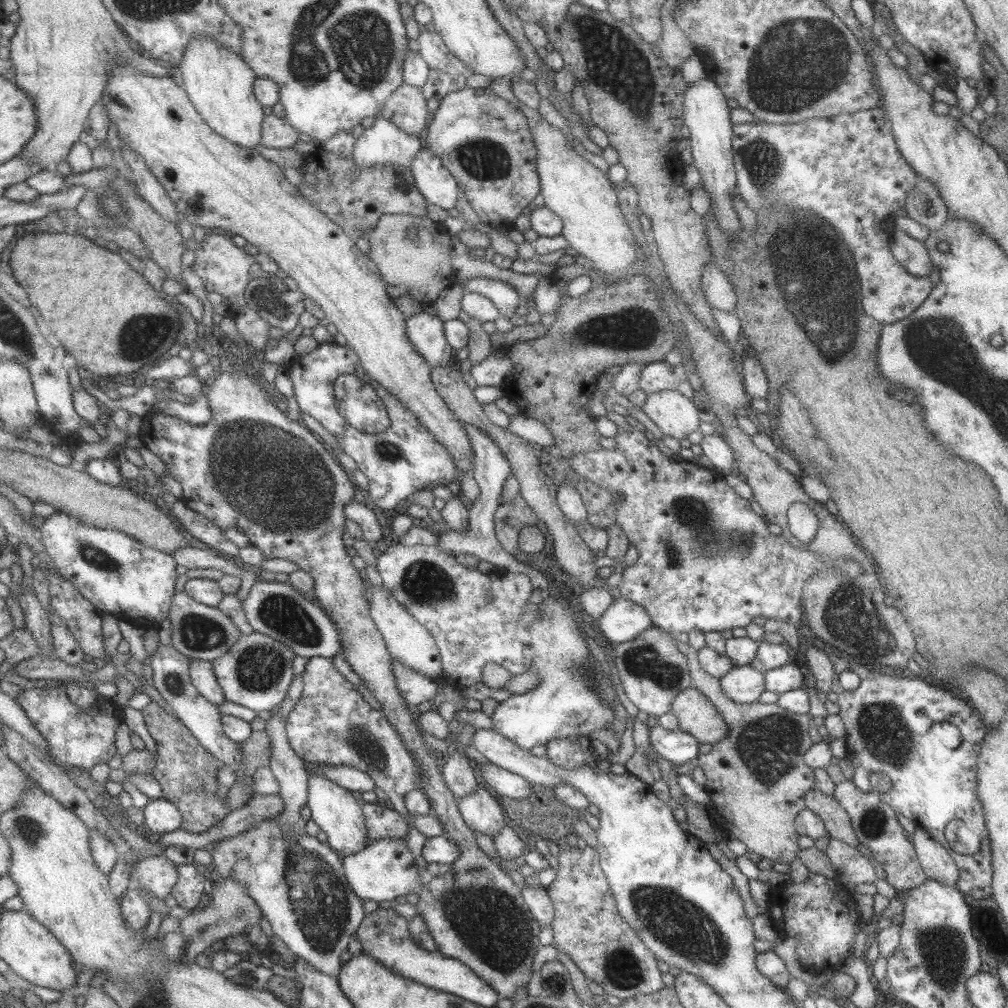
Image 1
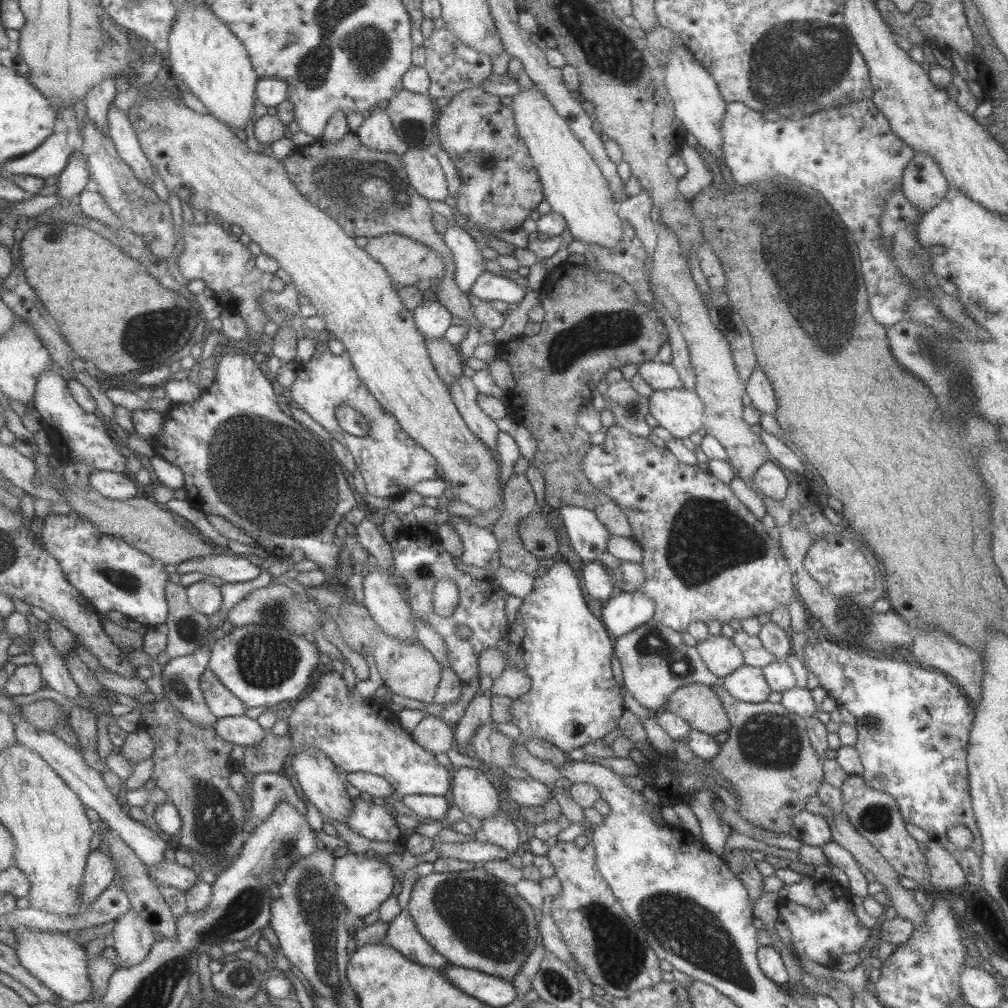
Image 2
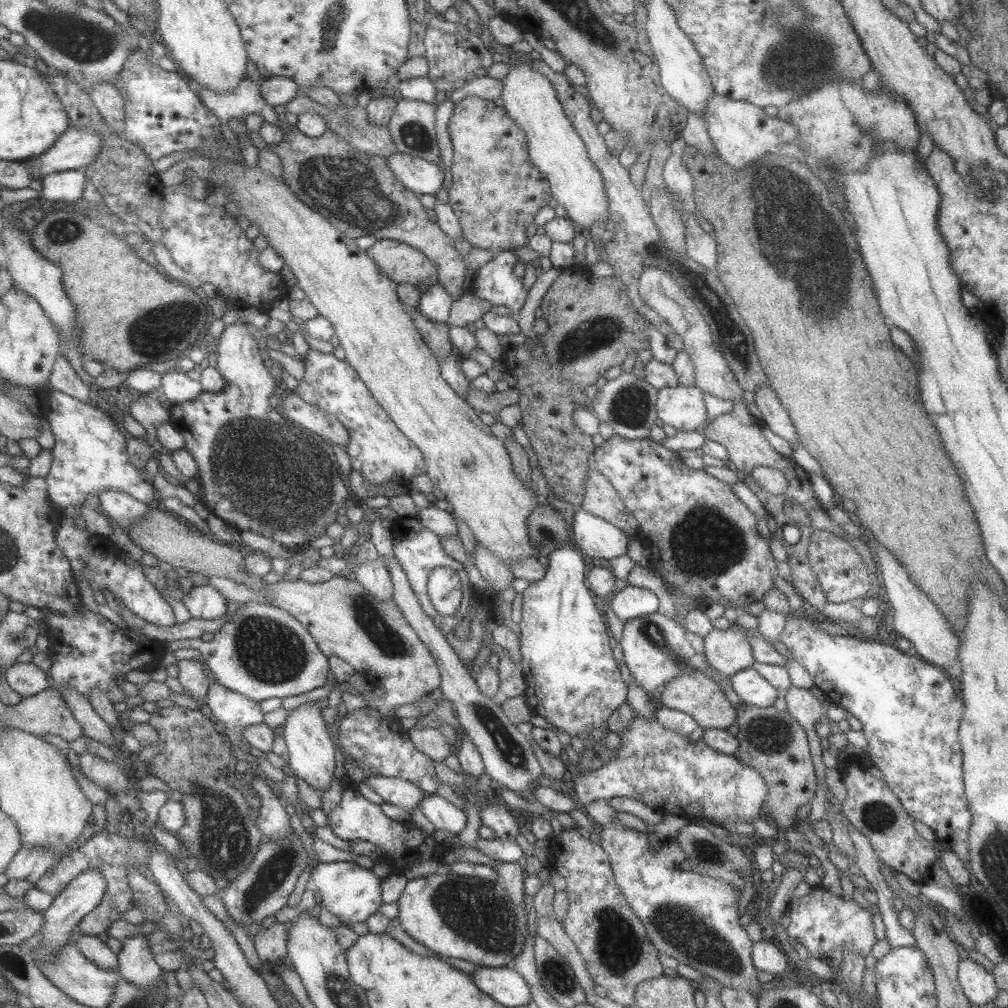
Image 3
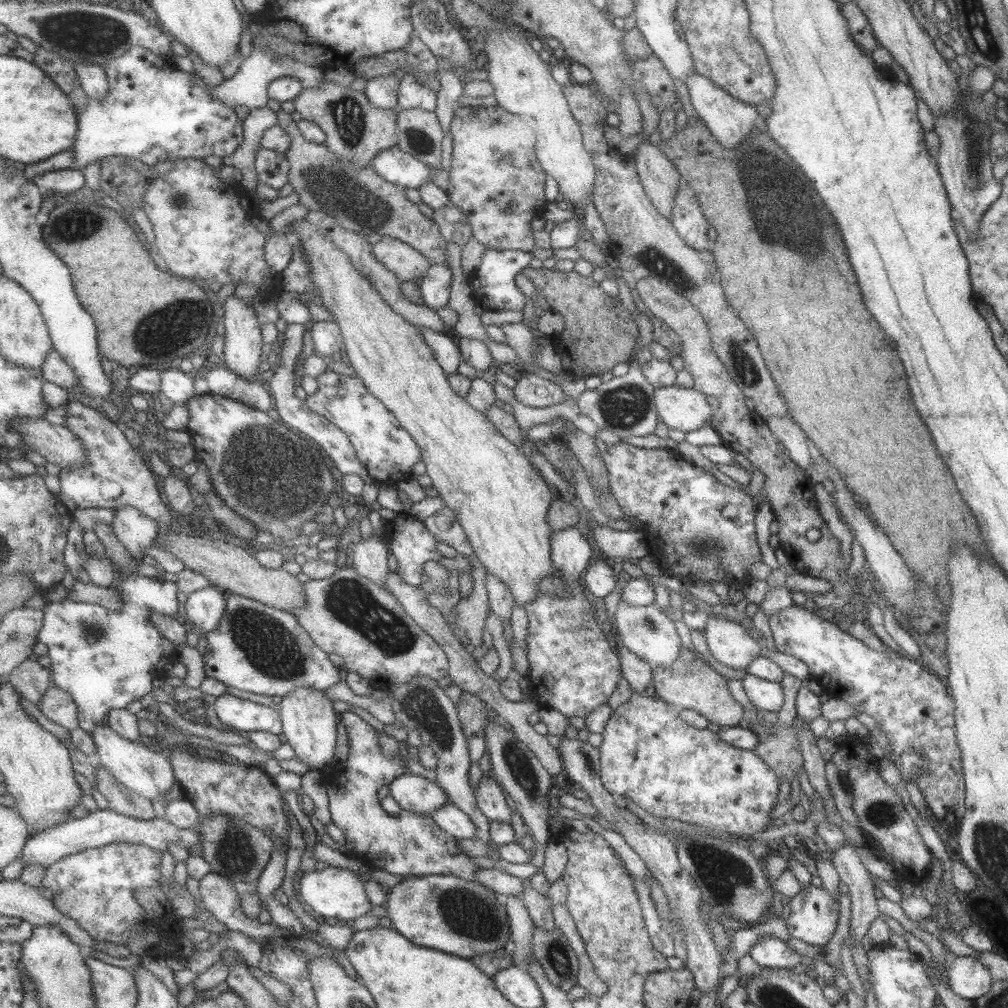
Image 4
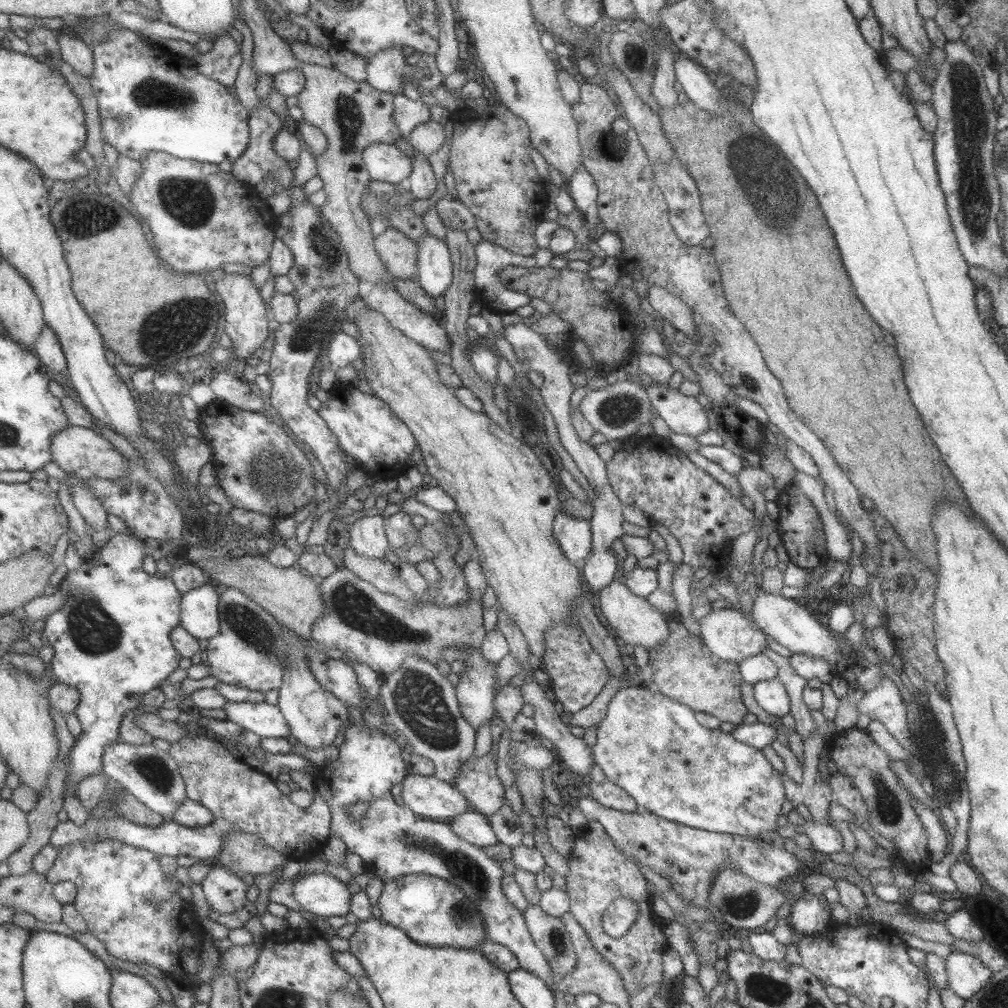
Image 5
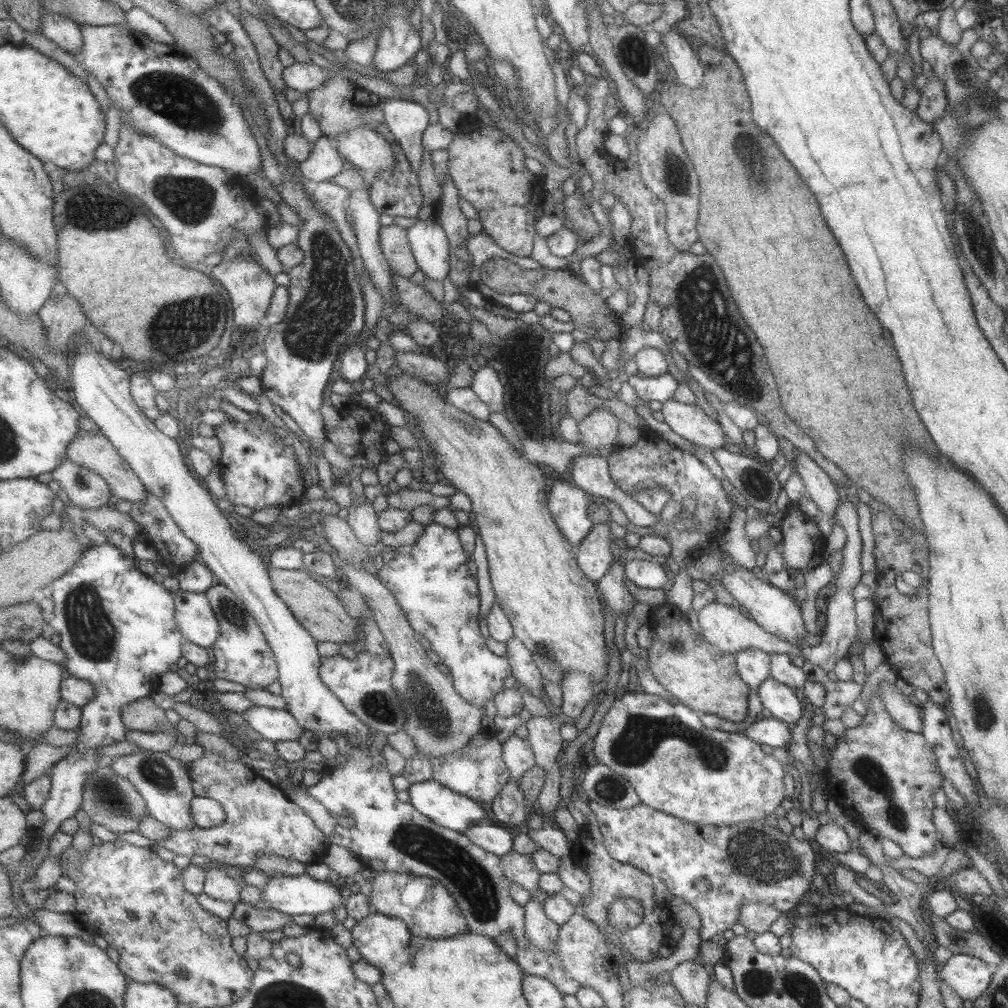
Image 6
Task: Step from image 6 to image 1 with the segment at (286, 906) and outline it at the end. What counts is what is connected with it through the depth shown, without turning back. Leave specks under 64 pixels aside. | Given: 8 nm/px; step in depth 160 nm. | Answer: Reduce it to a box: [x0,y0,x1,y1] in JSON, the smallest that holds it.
[342,838,422,901]

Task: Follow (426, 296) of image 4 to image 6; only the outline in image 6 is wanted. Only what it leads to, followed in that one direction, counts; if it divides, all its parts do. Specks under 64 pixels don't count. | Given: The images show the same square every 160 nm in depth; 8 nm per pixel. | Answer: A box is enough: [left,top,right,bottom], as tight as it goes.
[406,220,450,280]

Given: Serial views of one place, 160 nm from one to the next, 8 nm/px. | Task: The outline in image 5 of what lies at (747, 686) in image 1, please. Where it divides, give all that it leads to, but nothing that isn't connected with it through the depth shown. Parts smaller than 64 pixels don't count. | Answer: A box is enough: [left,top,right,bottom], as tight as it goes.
[752,680,789,720]

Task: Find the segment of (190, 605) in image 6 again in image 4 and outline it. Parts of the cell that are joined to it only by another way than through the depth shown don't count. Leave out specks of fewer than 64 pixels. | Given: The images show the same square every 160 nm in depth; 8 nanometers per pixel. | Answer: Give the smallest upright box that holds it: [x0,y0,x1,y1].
[186,585,228,634]

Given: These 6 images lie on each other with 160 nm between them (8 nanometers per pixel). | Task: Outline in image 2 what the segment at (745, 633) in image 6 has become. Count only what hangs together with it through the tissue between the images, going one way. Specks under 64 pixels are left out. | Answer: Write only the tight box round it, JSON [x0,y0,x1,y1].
[694,634,744,678]

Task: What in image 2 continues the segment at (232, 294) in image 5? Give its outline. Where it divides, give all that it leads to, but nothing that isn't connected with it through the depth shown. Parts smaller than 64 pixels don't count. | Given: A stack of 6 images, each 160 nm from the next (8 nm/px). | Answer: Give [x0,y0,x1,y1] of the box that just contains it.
[155,349,355,588]

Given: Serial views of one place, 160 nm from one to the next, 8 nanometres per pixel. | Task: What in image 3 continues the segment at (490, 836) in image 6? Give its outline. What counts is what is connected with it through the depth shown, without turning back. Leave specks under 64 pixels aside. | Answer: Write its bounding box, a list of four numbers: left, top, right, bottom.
[418,795,465,834]

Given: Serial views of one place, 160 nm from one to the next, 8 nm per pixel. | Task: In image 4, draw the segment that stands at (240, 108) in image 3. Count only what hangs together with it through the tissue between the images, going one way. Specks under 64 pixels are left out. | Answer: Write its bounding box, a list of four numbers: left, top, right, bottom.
[209,49,324,111]

